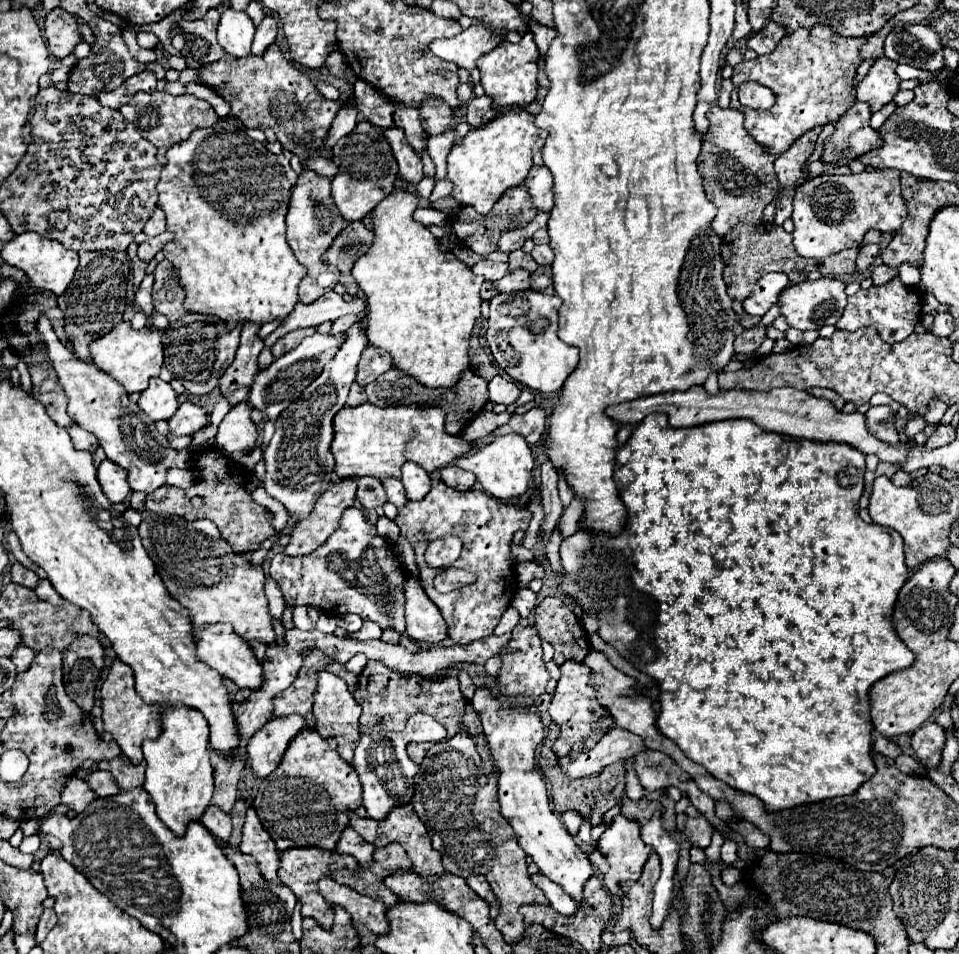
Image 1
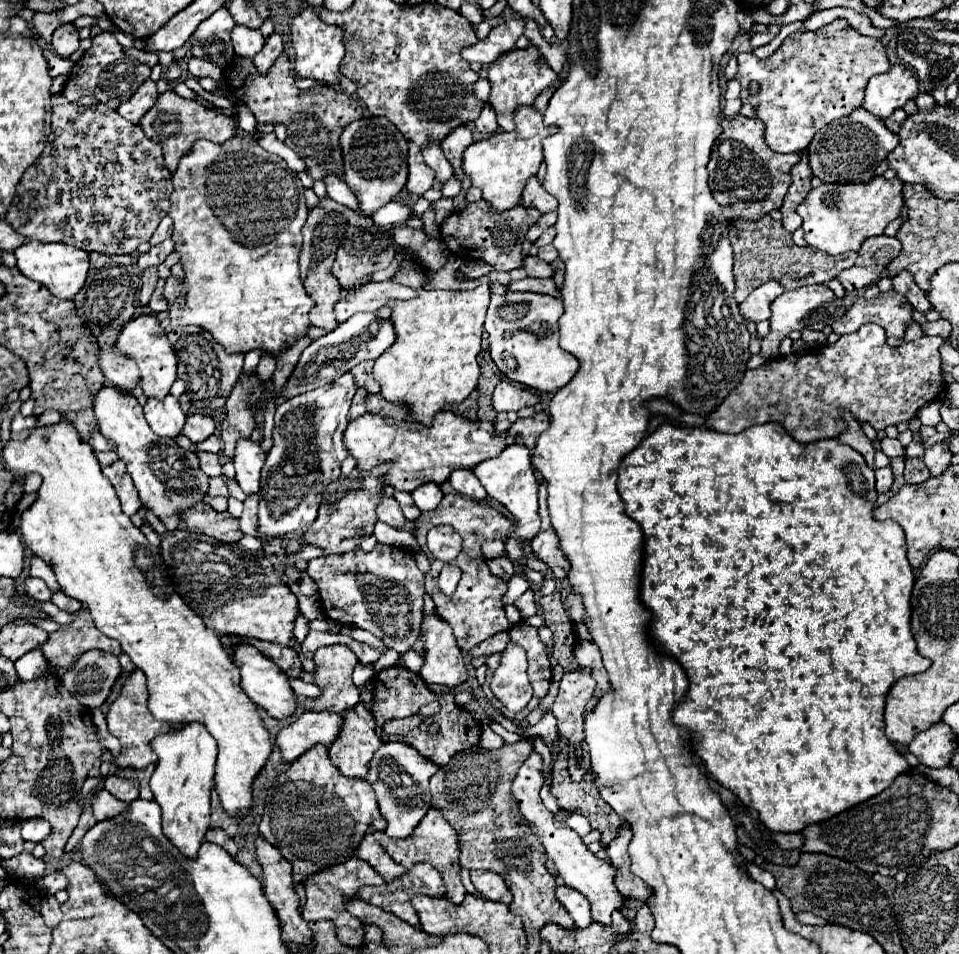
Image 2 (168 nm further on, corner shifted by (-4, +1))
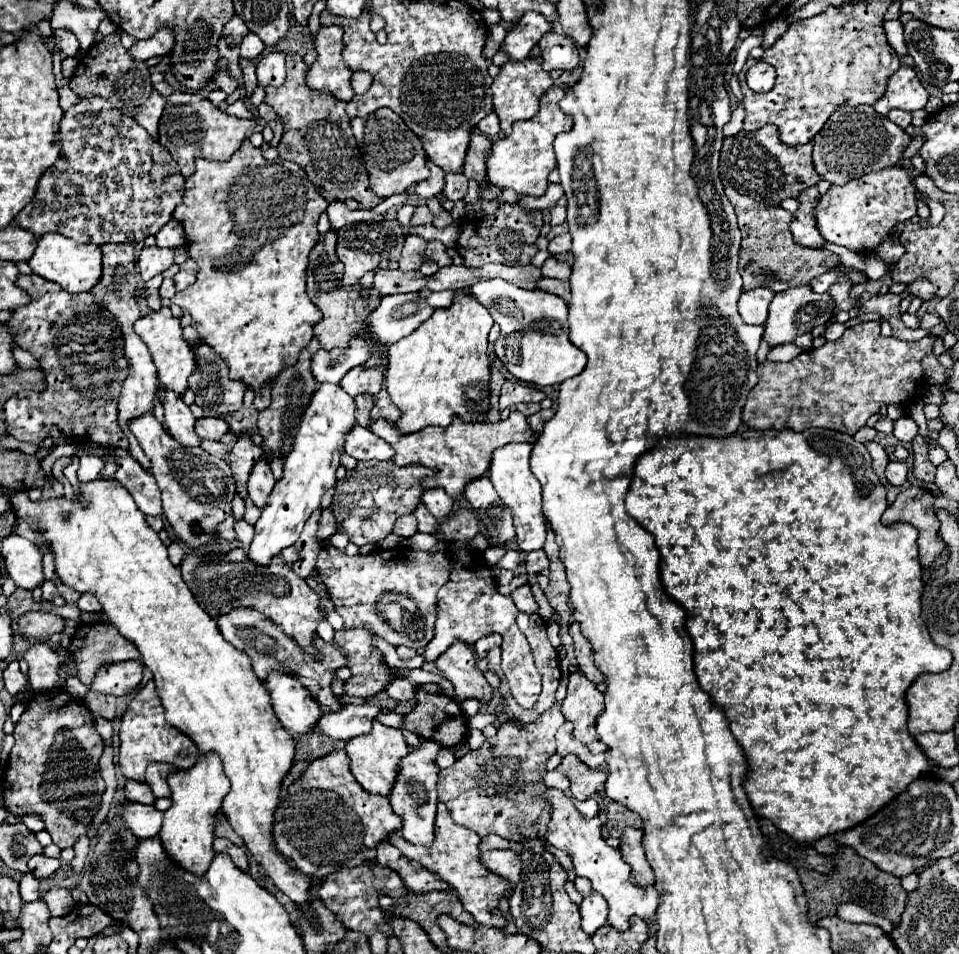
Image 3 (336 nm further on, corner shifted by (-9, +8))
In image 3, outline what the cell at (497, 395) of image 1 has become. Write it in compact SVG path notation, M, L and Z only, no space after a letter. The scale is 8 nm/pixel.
M506 379L504 385L502 385L502 391L500 391L500 401L498 401L498 409L506 409L506 407L514 407L516 403L524 401L532 401L532 403L540 403L542 399L546 397L546 393L538 387L532 387L532 385L524 385L524 383L518 383L514 379Z

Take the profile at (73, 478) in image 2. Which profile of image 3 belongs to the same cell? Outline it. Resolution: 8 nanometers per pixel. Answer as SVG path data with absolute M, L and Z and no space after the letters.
M96 477L94 481L78 481L80 495L76 499L52 497L30 505L14 505L16 515L38 525L38 533L48 541L54 555L56 575L80 593L92 593L102 605L102 613L118 629L122 637L132 641L142 655L144 665L152 671L156 693L166 709L166 721L178 727L182 733L194 739L200 753L216 751L224 763L224 773L230 779L230 793L222 803L222 813L228 817L232 829L244 839L244 845L264 867L266 875L272 877L276 887L286 893L298 907L308 911L308 889L318 879L298 875L274 849L272 821L274 809L278 807L280 781L294 763L294 739L280 725L272 713L268 693L262 681L252 673L248 655L232 649L218 631L216 619L212 619L194 599L186 583L182 581L180 569L168 559L166 545L158 533L146 523L144 513L138 511L128 489L116 479Z

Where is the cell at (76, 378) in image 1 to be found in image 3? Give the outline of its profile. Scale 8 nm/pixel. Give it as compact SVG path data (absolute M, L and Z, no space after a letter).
M152 411L130 419L128 427L138 439L146 457L152 461L150 471L162 491L162 509L176 537L190 547L208 543L216 531L216 525L232 513L232 497L236 493L236 485L228 463L208 455L200 447L182 447L176 443L176 439L164 431L162 423L154 417Z

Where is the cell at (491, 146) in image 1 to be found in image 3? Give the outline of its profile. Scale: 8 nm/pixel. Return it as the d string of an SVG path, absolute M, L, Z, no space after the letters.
M554 85L540 99L538 115L526 121L516 121L512 133L500 137L492 143L492 151L486 155L486 181L496 187L512 187L518 197L532 195L540 197L548 185L548 173L556 167L556 157L552 151L552 141L558 133L572 127L572 117L564 115L558 107L558 101L564 97L566 89Z

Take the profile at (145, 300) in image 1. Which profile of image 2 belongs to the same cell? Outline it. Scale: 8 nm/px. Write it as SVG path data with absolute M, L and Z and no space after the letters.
M165 280L157 282L157 288L155 288L155 292L151 296L151 302L149 302L149 308L151 308L153 314L159 314L159 312L163 312L163 310L169 308L169 304L167 304L167 300L163 296L163 284L165 284Z

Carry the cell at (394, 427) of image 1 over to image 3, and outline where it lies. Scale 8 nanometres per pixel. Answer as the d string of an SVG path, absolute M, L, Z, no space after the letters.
M512 411L506 421L496 423L464 423L460 417L454 417L448 427L426 427L416 433L402 435L394 423L386 419L376 419L368 425L368 429L382 437L396 453L390 459L396 465L424 465L434 471L434 477L424 477L422 487L442 487L450 497L462 495L462 489L472 477L482 477L488 469L488 461L492 459L492 451L496 447L508 445L512 441L534 441L534 435L526 423L526 417L518 411Z

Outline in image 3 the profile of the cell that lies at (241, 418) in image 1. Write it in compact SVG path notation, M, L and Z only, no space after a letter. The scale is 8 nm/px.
M258 459L250 471L250 479L248 479L248 495L254 501L256 507L264 507L264 501L268 497L268 493L272 491L272 485L276 483L268 463L264 459Z

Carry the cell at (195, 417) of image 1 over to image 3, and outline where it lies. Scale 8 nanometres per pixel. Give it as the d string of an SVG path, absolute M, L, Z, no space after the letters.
M202 417L196 419L196 433L202 439L218 441L228 431L228 423L222 417Z

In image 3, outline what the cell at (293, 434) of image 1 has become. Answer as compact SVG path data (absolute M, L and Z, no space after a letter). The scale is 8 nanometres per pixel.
M322 383L312 393L310 403L300 417L292 449L284 457L282 477L276 481L272 493L266 499L262 515L254 525L256 535L248 549L248 557L254 563L268 565L270 559L284 547L294 545L308 517L320 509L322 495L336 483L336 469L340 467L340 457L344 453L344 439L356 423L354 411L354 399L340 385Z

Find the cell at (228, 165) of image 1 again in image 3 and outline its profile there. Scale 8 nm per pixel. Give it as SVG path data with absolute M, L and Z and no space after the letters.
M248 139L242 143L242 147L234 153L234 157L230 157L228 161L210 161L210 159L196 159L196 171L186 179L186 189L184 189L184 201L176 207L174 217L178 221L182 221L184 231L186 231L186 239L188 239L188 253L190 257L198 263L198 281L184 289L178 291L172 297L172 303L184 307L184 311L190 313L192 317L192 327L200 333L200 337L220 355L226 359L228 367L230 367L230 379L240 379L246 385L252 385L254 391L258 391L266 381L272 381L282 369L290 367L296 363L296 357L300 353L302 347L308 345L308 341L312 339L312 327L316 325L316 321L322 319L320 309L310 301L308 293L306 293L306 267L308 267L308 253L310 249L316 245L316 237L318 237L318 217L320 213L328 207L328 201L318 193L318 189L312 185L312 181L308 181L306 173L302 167L298 167L292 161L282 161L282 163L270 163L264 155L262 155L262 147L254 147Z

